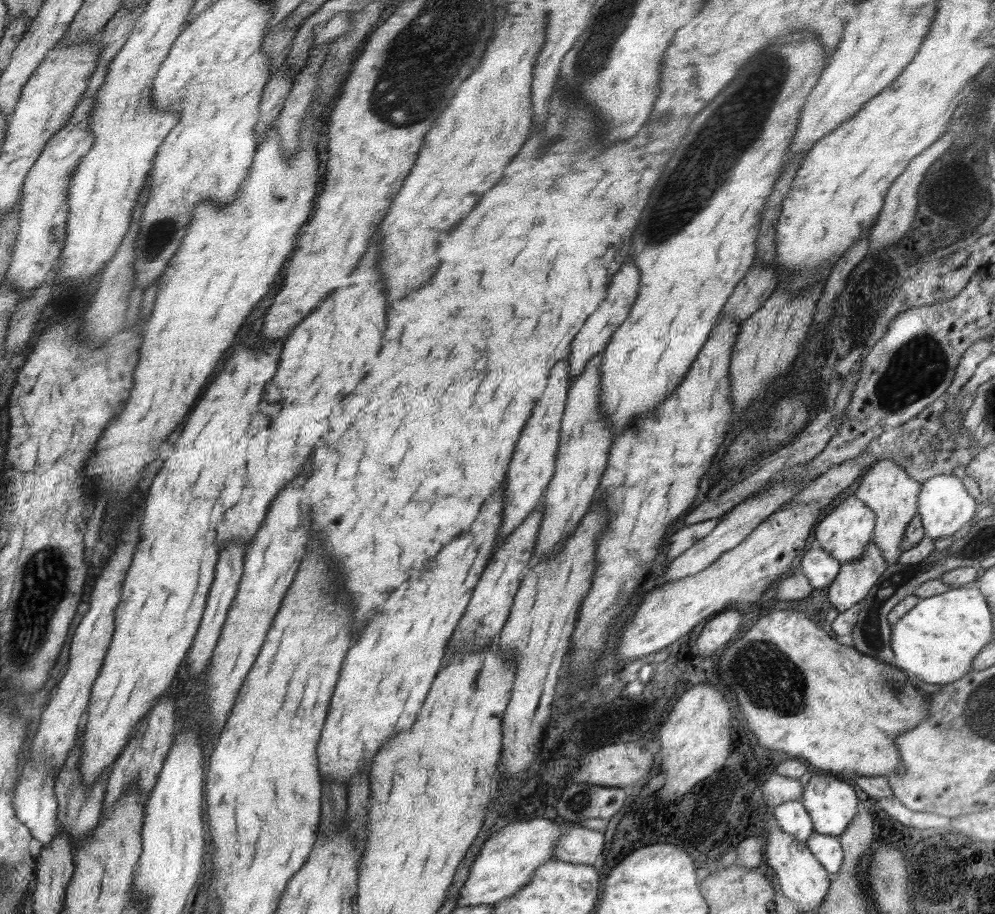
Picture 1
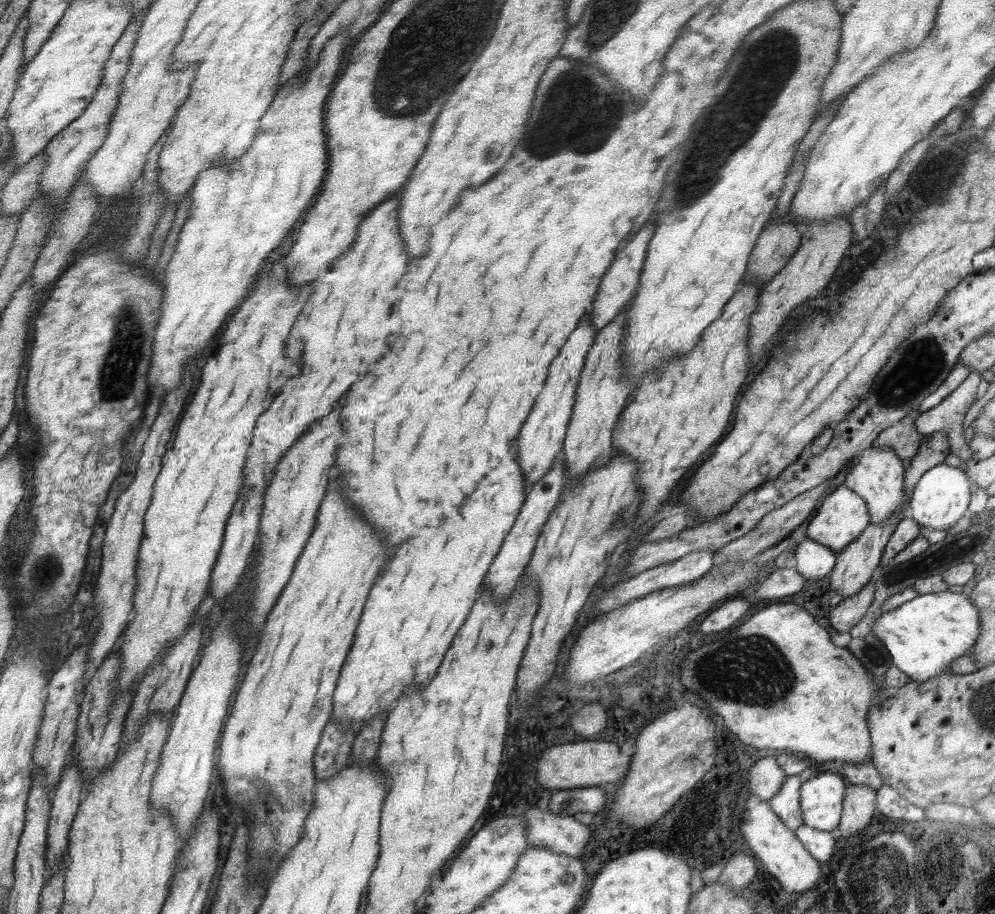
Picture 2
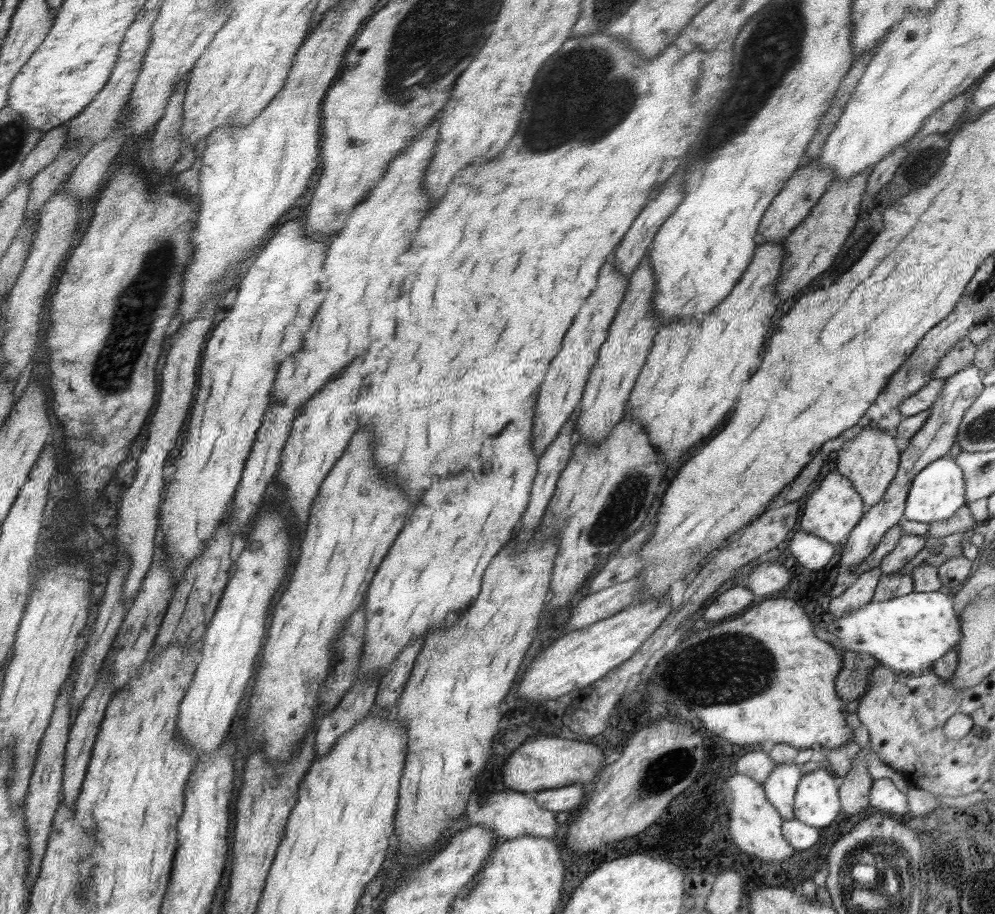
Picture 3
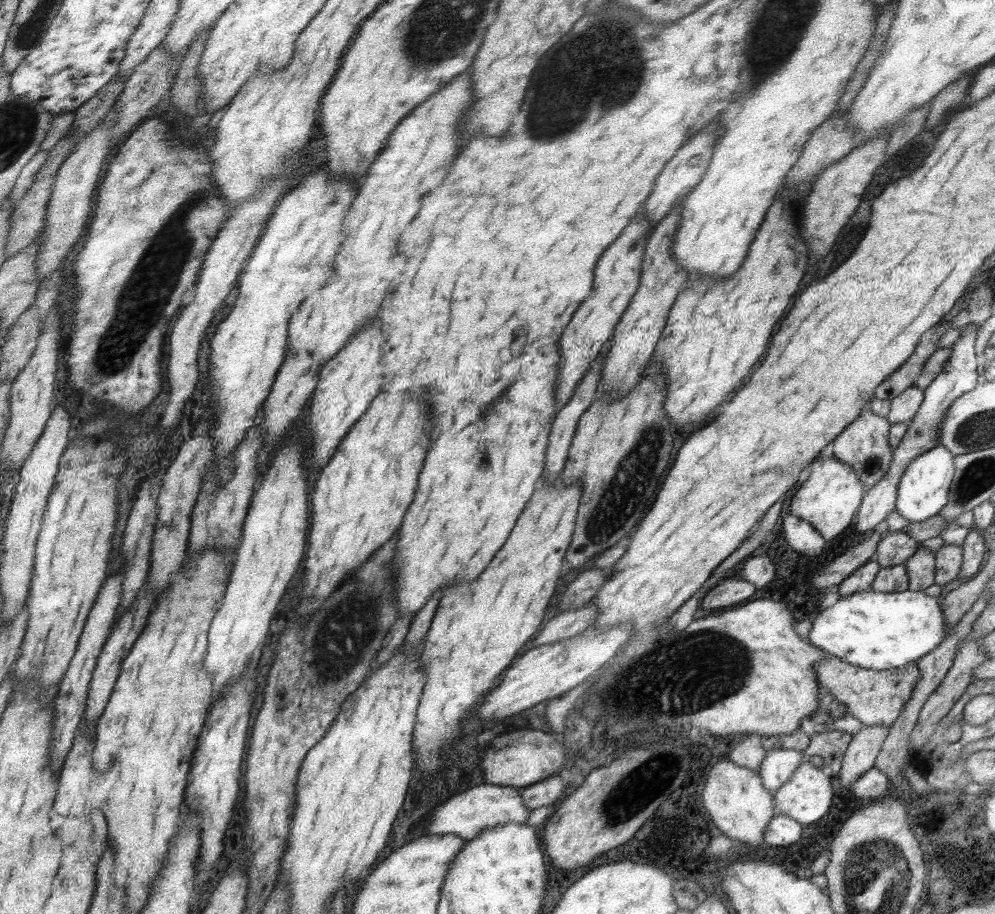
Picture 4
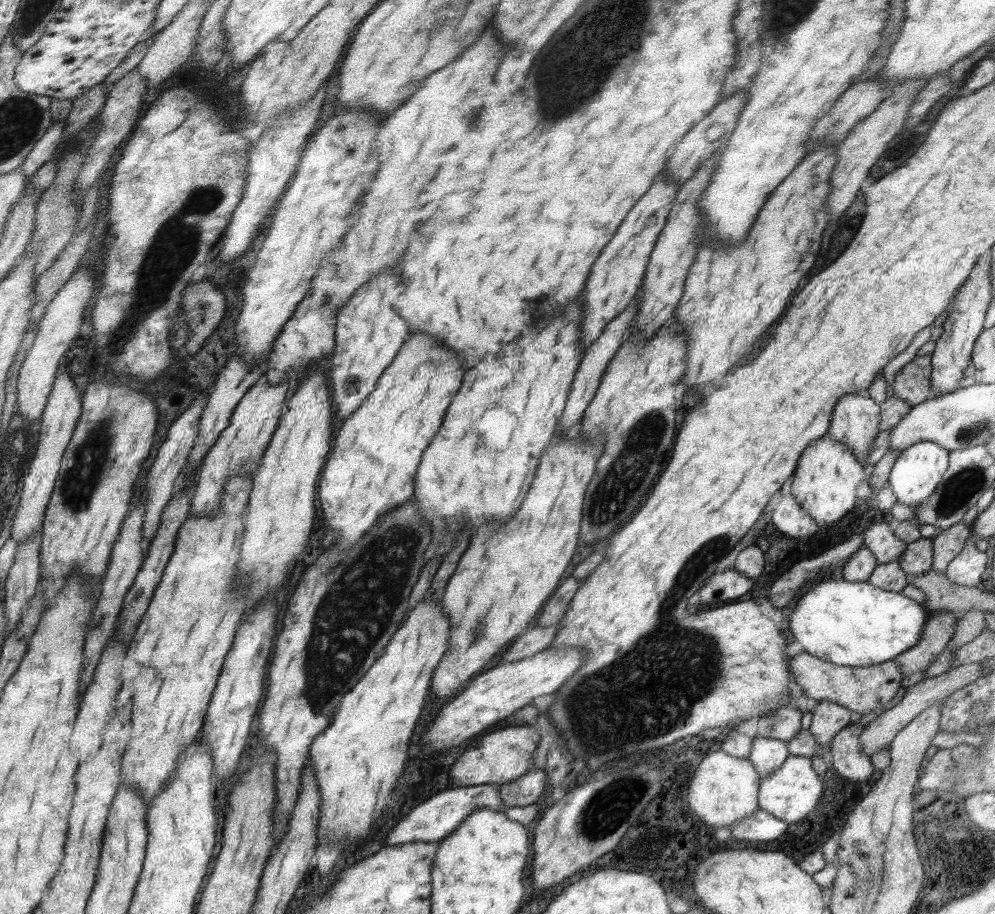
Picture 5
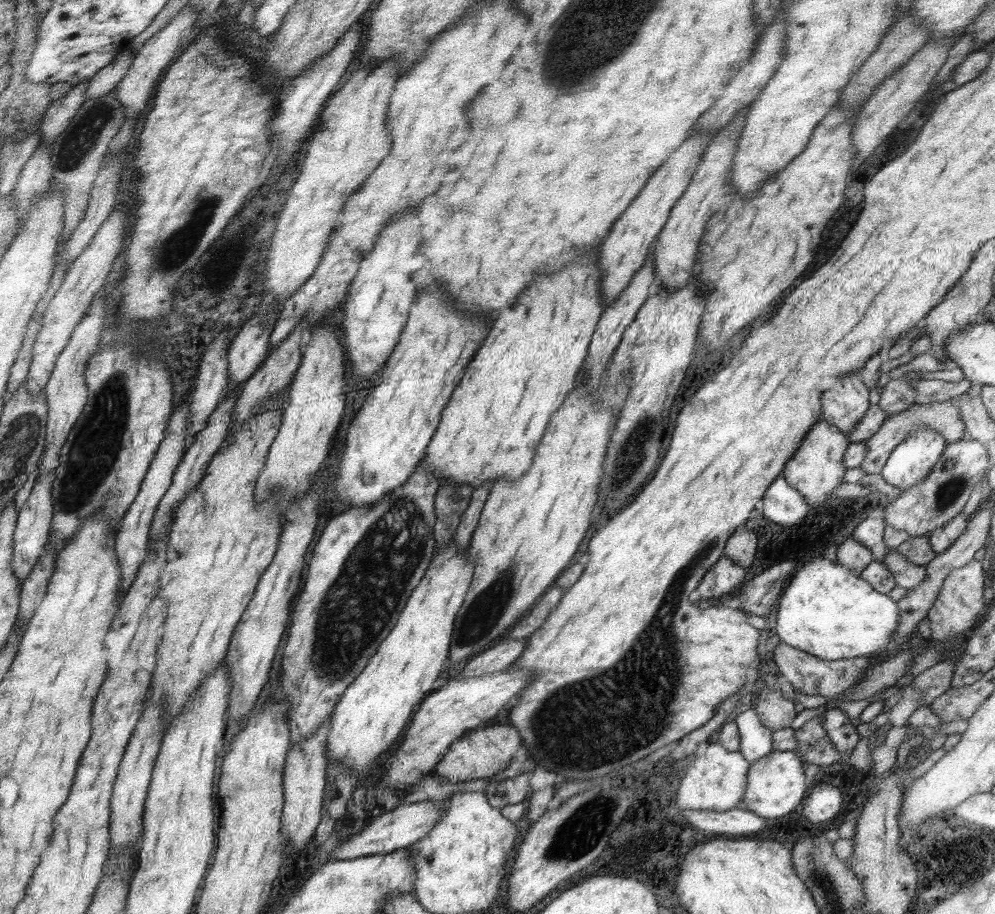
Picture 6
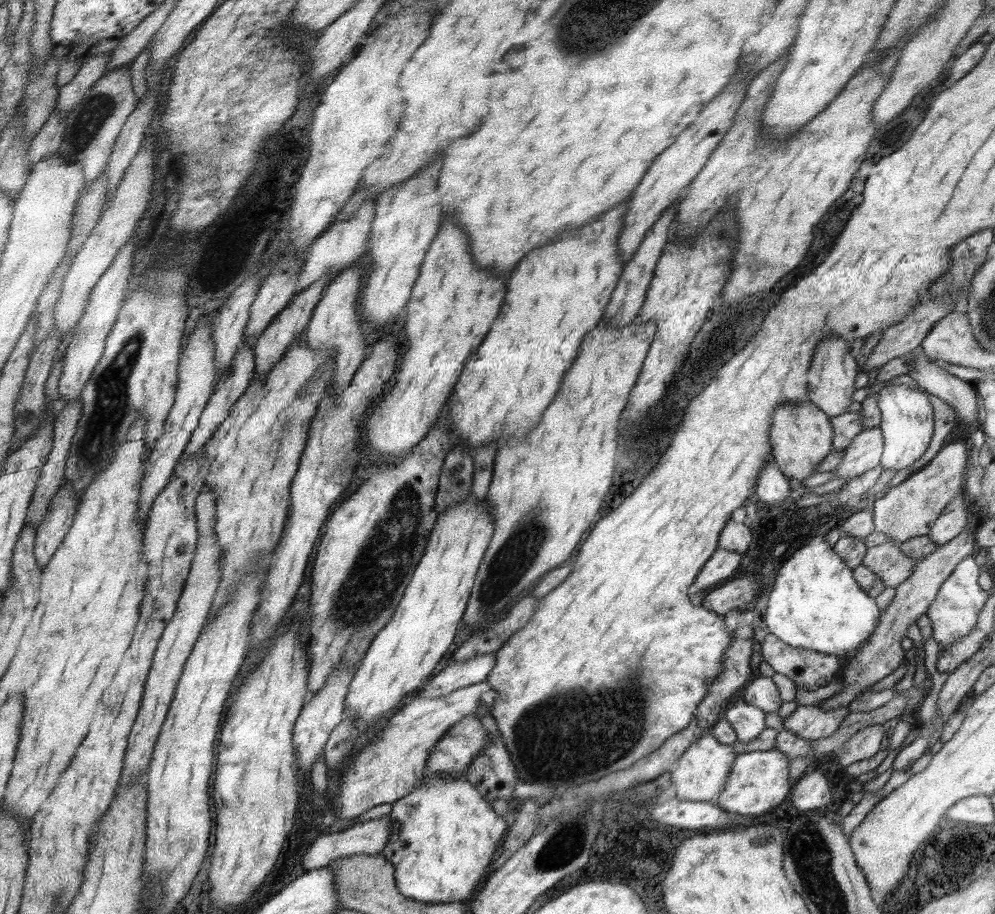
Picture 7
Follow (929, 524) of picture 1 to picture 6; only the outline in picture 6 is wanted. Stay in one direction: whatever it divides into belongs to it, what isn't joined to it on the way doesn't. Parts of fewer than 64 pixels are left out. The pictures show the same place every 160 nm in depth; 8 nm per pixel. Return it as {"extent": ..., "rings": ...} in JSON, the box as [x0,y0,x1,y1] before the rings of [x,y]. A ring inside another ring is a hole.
{"extent":[881,428,946,491],"rings":[[[918,428],[894,448],[881,475],[886,483],[901,491],[908,491],[922,484],[922,479],[929,475],[930,470],[934,470],[934,464],[940,460],[946,446],[938,432]]]}

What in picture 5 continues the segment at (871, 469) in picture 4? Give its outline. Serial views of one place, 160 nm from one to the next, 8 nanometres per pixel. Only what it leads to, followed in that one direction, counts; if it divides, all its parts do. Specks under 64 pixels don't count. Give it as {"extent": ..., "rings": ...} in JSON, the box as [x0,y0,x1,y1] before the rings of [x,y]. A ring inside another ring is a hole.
{"extent":[828,390,881,468],"rings":[[[862,390],[860,393],[845,394],[838,399],[832,411],[828,436],[846,443],[846,448],[854,454],[864,468],[870,465],[868,452],[874,438],[880,432],[881,408],[878,403]]]}

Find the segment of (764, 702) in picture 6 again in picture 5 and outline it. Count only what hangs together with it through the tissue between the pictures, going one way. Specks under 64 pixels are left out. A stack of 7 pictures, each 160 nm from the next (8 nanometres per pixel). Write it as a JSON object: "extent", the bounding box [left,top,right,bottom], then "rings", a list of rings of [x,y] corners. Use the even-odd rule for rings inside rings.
{"extent":[757,704,802,742],"rings":[[[794,704],[782,706],[758,718],[757,735],[788,742],[802,730],[801,718],[802,712]]]}

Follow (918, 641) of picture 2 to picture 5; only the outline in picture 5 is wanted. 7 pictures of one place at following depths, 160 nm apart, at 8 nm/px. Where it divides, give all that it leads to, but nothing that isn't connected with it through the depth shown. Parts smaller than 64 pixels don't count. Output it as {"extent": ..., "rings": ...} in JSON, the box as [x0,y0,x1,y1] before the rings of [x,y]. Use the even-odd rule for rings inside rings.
{"extent":[789,576,928,667],"rings":[[[822,576],[814,586],[808,586],[800,592],[800,598],[789,616],[790,632],[796,642],[812,656],[843,667],[865,667],[889,660],[916,646],[921,639],[922,629],[928,614],[922,603],[910,600],[901,592],[888,592],[866,582],[848,582],[834,580],[831,576]]]}

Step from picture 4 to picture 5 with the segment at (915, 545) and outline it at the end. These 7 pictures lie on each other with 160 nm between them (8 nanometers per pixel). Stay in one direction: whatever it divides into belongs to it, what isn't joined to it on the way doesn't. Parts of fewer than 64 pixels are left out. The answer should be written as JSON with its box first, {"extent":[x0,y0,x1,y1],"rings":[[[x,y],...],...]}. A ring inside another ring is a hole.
{"extent":[862,522,907,564],"rings":[[[886,522],[871,524],[862,534],[863,546],[869,548],[878,564],[898,561],[906,550],[907,543],[900,540]]]}

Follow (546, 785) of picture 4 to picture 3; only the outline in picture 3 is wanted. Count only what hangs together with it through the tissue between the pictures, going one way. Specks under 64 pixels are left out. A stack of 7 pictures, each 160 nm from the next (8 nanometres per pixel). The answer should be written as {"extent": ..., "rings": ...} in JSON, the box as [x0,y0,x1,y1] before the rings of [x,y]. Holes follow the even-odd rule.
{"extent":[536,782,587,812],"rings":[[[580,782],[563,786],[562,788],[551,788],[542,790],[536,794],[536,802],[544,810],[550,812],[564,812],[577,810],[587,799],[587,786]]]}

